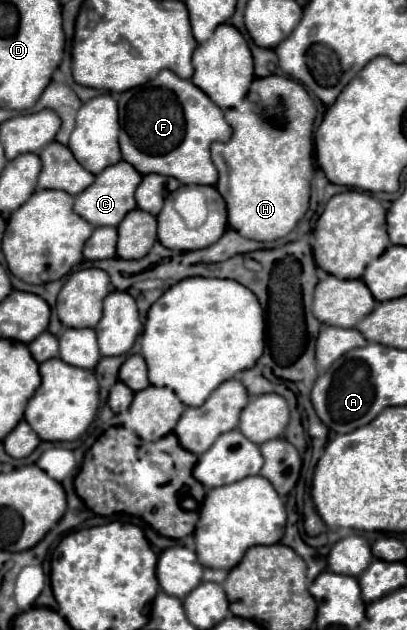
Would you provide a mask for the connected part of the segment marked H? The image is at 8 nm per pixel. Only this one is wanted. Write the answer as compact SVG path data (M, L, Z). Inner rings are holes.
M266 76L256 78L250 86L246 100L238 108L226 110L226 120L234 134L228 142L212 144L212 162L218 168L220 180L216 190L226 200L228 226L250 240L270 242L286 236L298 220L306 214L310 202L310 180L312 180L312 128L316 118L316 106L304 86L292 78Z

